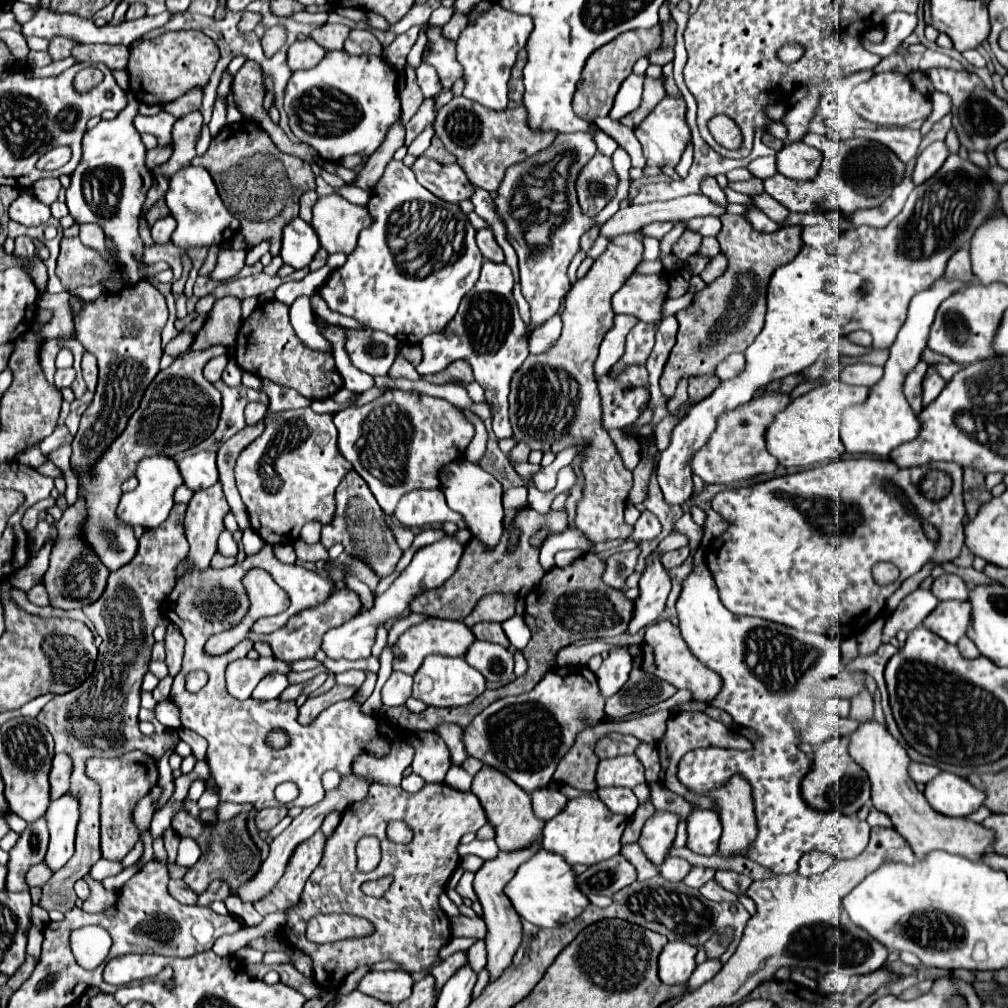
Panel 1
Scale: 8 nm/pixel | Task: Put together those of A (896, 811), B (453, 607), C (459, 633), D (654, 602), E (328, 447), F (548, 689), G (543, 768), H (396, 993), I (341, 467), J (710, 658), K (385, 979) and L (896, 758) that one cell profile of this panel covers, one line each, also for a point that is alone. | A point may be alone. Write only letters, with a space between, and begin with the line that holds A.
A L
B
C
D
E I
F G
H K
J

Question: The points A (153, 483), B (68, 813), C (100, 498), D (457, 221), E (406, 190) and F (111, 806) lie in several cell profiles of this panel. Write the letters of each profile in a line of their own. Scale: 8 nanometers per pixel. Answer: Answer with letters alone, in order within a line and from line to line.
A
B
C
D E
F

